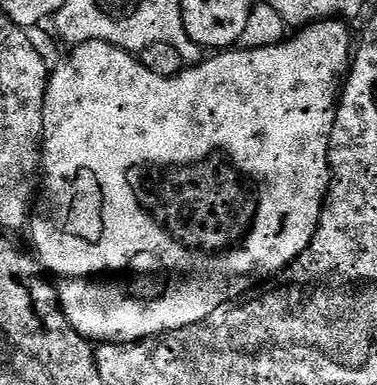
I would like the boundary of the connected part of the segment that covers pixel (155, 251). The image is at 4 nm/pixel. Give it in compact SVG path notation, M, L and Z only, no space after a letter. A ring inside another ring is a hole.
M325 20L323 22L314 22L311 26L305 26L292 39L281 40L274 46L260 47L257 50L243 50L241 48L232 48L227 52L217 53L207 62L201 61L199 64L189 65L184 68L181 74L176 74L173 78L163 78L160 74L155 74L152 70L147 70L140 62L135 62L133 55L127 50L120 50L116 46L112 46L103 40L94 40L93 42L82 42L71 47L72 55L61 64L60 67L51 71L48 79L48 91L44 97L44 136L42 139L42 193L39 195L38 201L34 206L34 213L30 218L30 231L32 230L32 242L36 245L34 249L35 257L38 259L39 265L53 279L54 285L58 291L60 299L60 308L64 311L64 315L68 317L68 323L71 324L82 337L91 340L96 344L131 344L134 342L142 342L146 338L155 338L162 334L168 334L171 330L181 330L190 324L198 324L210 312L214 312L214 308L222 308L222 304L234 302L237 298L249 293L253 288L259 287L261 284L267 283L276 277L281 270L284 270L292 263L293 260L308 246L308 241L312 238L312 232L316 228L316 224L320 219L320 208L324 204L324 195L327 185L330 181L328 173L328 148L332 136L332 125L336 119L336 108L338 99L342 89L342 79L347 75L350 69L350 46L348 50L348 30L343 26L340 20ZM224 144L224 150L228 150L232 154L232 158L238 162L238 166L242 170L246 170L248 174L252 174L262 186L260 186L260 212L258 212L258 222L256 222L256 230L250 238L250 242L246 246L232 246L232 238L236 238L236 234L240 234L240 230L244 230L244 222L248 222L248 201L244 194L244 190L240 190L240 186L236 186L236 182L232 182L232 178L228 178L228 174L224 174L224 166L196 166L196 170L188 170L188 186L184 186L184 174L172 174L172 178L152 178L152 174L132 174L132 178L128 178L128 182L124 182L124 172L128 166L140 164L140 162L188 162L194 158L204 156L208 150L218 148ZM144 186L148 186L148 194L140 194L140 190L144 190Z

